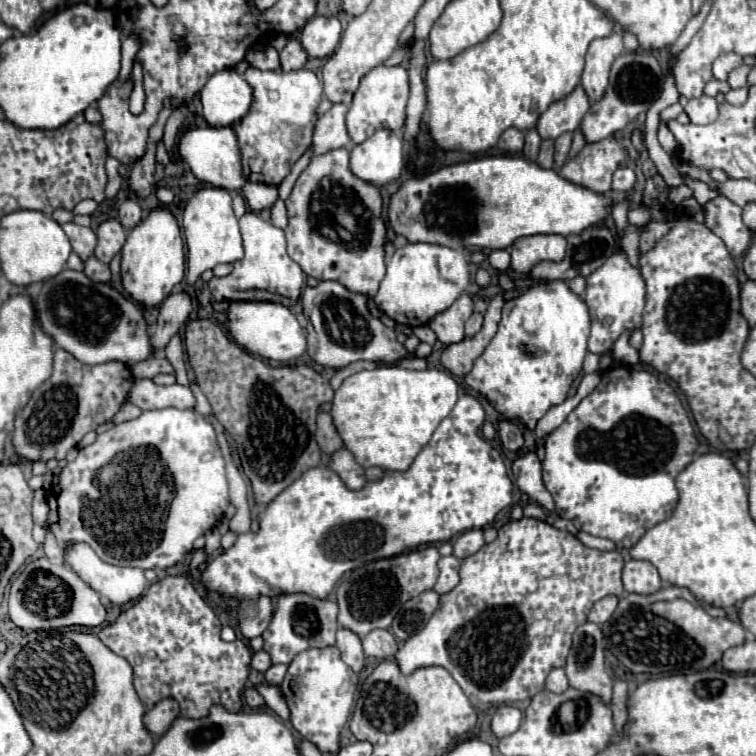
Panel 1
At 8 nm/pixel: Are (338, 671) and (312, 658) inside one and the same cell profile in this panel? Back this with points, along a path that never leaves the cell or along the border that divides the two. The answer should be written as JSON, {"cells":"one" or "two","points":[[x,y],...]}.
{"cells":"one","points":[[325,666]]}

